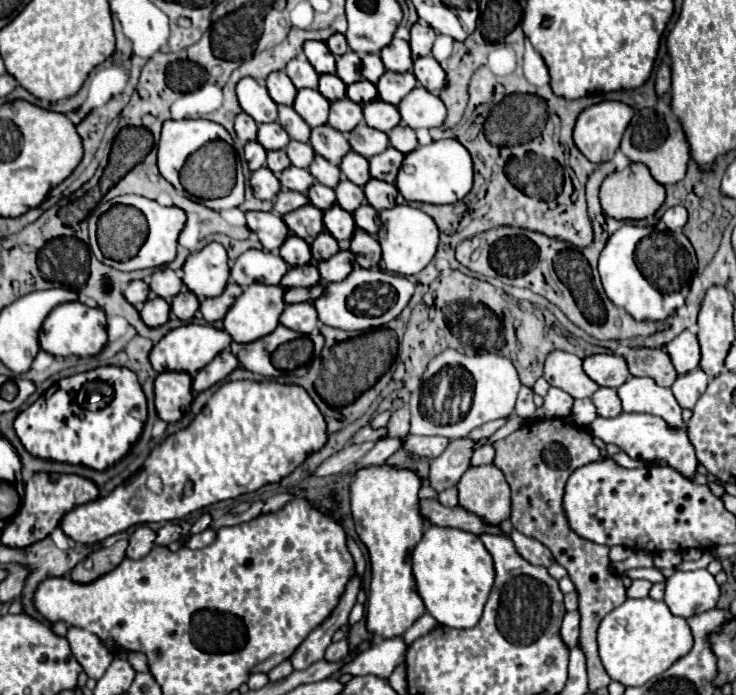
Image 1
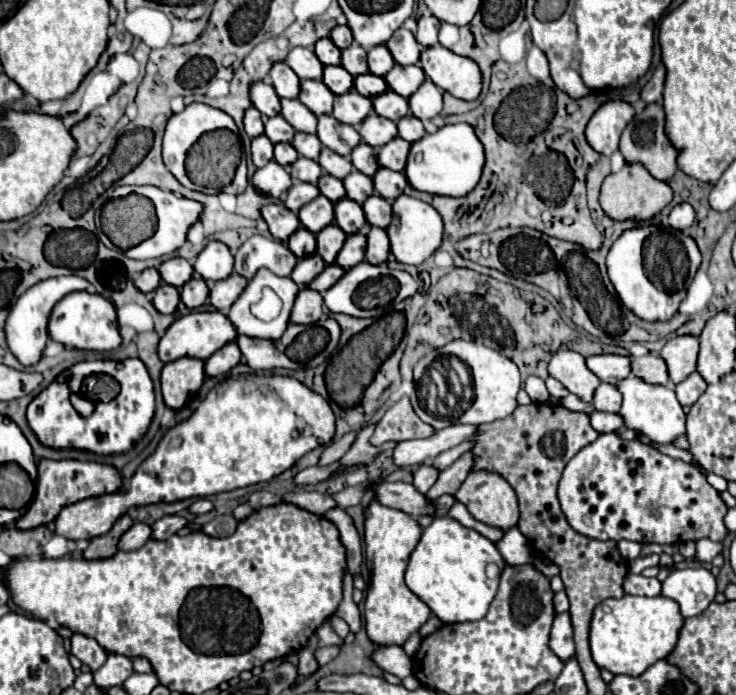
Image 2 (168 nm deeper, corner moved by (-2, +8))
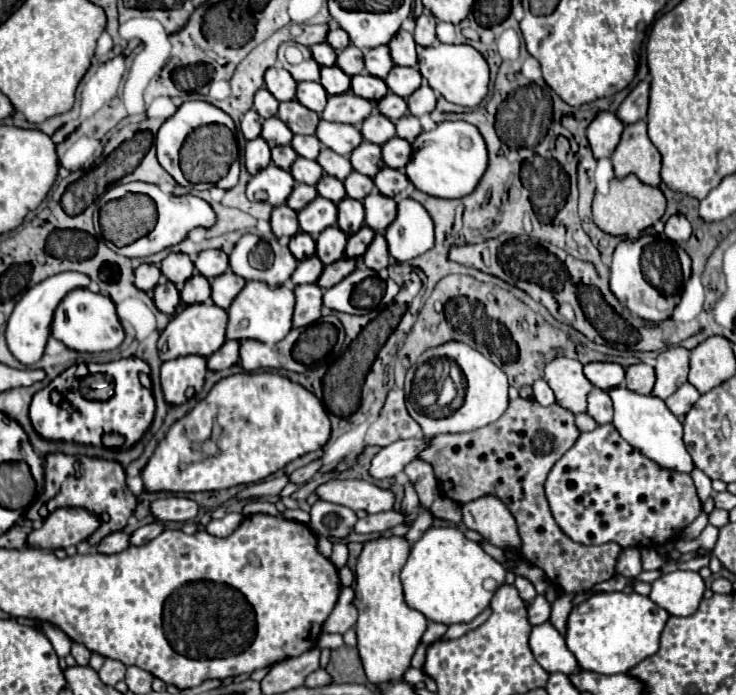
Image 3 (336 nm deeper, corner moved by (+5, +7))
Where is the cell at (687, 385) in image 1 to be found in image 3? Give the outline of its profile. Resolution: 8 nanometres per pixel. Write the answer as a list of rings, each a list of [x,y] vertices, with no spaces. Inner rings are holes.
[[[685,383],[685,385],[681,385],[681,387],[665,401],[665,405],[669,407],[669,411],[671,411],[673,415],[683,417],[683,415],[689,413],[689,409],[697,403],[699,397],[701,397],[701,393],[699,393],[691,383]]]

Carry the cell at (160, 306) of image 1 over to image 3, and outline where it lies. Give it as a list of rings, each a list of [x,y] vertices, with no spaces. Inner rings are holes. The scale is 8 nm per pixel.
[[[161,277],[159,283],[157,283],[157,287],[155,287],[153,301],[155,301],[155,305],[157,305],[159,311],[163,311],[163,313],[167,313],[167,315],[173,315],[181,299],[179,299],[177,287],[175,287],[169,279]]]

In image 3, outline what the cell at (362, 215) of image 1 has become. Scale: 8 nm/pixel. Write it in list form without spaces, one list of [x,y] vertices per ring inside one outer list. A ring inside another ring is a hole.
[[[373,191],[363,199],[363,205],[365,205],[365,223],[375,233],[383,235],[385,229],[397,217],[397,203],[391,197],[385,197],[385,195]]]

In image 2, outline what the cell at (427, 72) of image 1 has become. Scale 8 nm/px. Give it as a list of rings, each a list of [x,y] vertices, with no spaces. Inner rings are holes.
[[[440,44],[422,50],[420,68],[438,88],[462,100],[474,100],[480,94],[482,76],[478,66],[470,58],[456,56]]]

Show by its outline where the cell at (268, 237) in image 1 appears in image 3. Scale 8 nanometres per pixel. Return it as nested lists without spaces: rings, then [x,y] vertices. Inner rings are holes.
[[[289,205],[275,207],[273,215],[271,215],[271,227],[273,227],[273,233],[277,239],[281,239],[281,241],[291,239],[299,231],[297,211],[293,211]]]

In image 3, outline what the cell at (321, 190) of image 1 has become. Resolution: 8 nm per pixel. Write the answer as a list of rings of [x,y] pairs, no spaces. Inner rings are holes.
[[[325,173],[325,175],[321,177],[321,181],[317,183],[317,191],[319,191],[319,195],[321,195],[321,197],[331,199],[333,203],[339,203],[339,201],[343,201],[343,199],[347,197],[343,183],[341,183],[339,179],[335,179],[335,177],[331,177],[331,175],[327,175],[327,173]]]

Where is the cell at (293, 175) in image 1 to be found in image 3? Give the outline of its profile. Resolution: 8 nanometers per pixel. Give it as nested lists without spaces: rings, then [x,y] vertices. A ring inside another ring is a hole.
[[[297,157],[297,161],[291,167],[291,175],[295,177],[297,183],[307,183],[307,185],[317,185],[317,181],[323,175],[323,169],[317,161],[309,161],[305,157]]]

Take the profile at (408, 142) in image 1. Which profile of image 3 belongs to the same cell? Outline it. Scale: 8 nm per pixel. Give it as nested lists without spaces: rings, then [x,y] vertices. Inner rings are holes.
[[[405,113],[395,125],[397,125],[397,137],[407,139],[407,141],[415,141],[415,137],[421,133],[421,123],[411,113]]]

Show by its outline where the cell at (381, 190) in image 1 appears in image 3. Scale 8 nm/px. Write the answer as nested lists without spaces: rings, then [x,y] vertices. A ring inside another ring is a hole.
[[[391,167],[379,169],[379,173],[373,177],[373,181],[375,181],[377,189],[387,197],[395,197],[397,193],[401,193],[409,185],[407,175],[399,169],[391,169]]]

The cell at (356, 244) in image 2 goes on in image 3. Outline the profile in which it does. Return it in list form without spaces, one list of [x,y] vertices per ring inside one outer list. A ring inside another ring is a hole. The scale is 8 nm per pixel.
[[[363,225],[363,227],[359,229],[359,233],[355,233],[355,235],[349,237],[349,241],[347,241],[347,249],[345,249],[345,255],[351,257],[351,259],[361,257],[361,255],[367,251],[367,247],[371,245],[373,237],[375,237],[375,231],[373,231],[371,227]]]

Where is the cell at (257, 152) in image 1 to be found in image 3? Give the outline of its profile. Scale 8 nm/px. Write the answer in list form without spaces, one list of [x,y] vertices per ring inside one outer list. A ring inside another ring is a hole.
[[[257,137],[255,141],[249,141],[247,147],[245,147],[245,167],[247,167],[249,175],[259,173],[269,163],[271,163],[271,149],[269,149],[269,145],[261,137]]]

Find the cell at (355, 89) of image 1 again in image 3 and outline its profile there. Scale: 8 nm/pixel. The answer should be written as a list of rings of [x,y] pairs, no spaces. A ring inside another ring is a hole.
[[[369,73],[355,75],[351,79],[351,89],[353,89],[355,95],[359,95],[359,97],[363,97],[367,101],[373,101],[373,103],[381,101],[389,91],[389,87],[387,87],[387,83],[383,79],[375,77],[375,75],[369,75]]]

